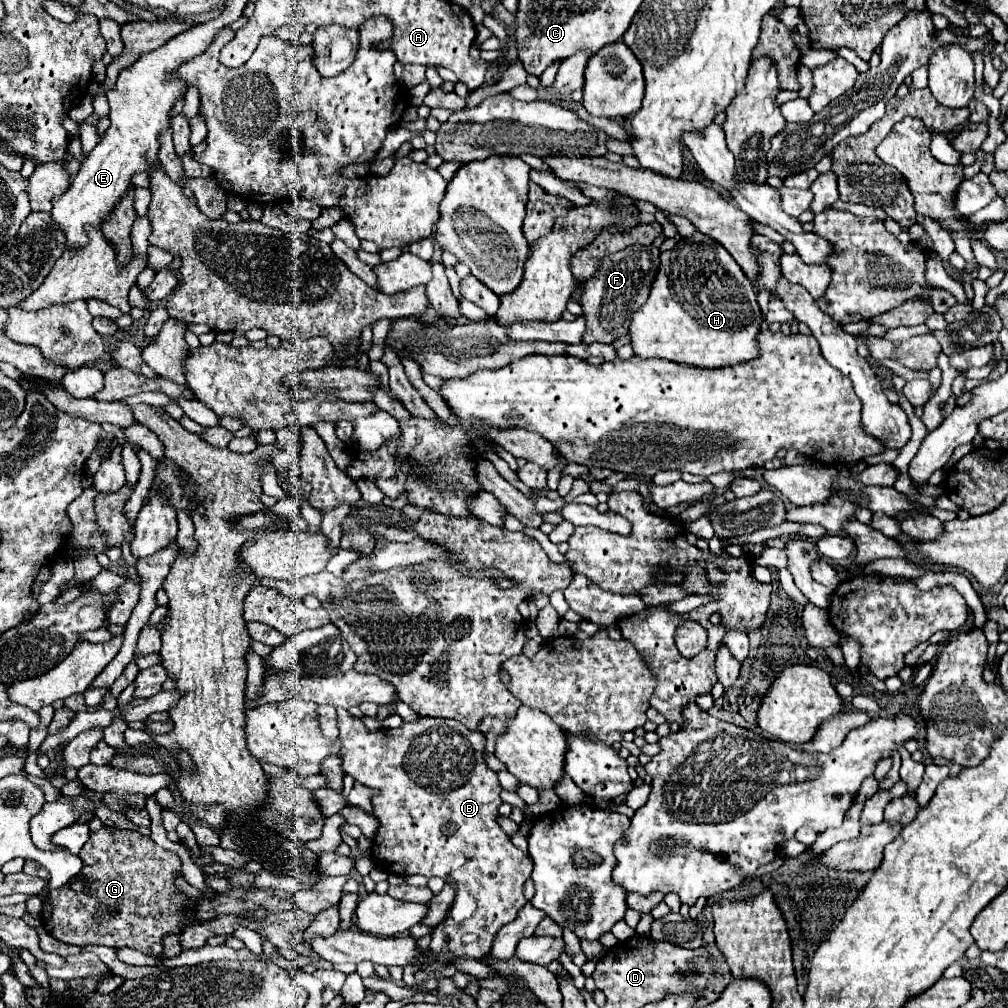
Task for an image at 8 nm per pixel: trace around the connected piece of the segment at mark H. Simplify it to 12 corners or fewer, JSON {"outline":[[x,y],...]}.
{"outline":[[722,244],[660,254],[628,336],[640,358],[758,356],[762,312]]}

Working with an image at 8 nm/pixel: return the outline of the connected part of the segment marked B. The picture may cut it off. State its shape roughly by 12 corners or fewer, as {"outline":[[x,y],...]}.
{"outline":[[338,710],[374,790],[374,866],[456,890],[438,962],[482,958],[534,868],[496,822],[484,736]]}

